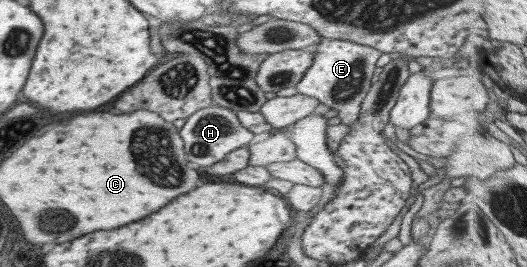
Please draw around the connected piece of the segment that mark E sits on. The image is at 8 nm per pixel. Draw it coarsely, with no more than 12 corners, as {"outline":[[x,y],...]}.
{"outline":[[332,39],[313,46],[298,93],[358,119],[382,52]]}

